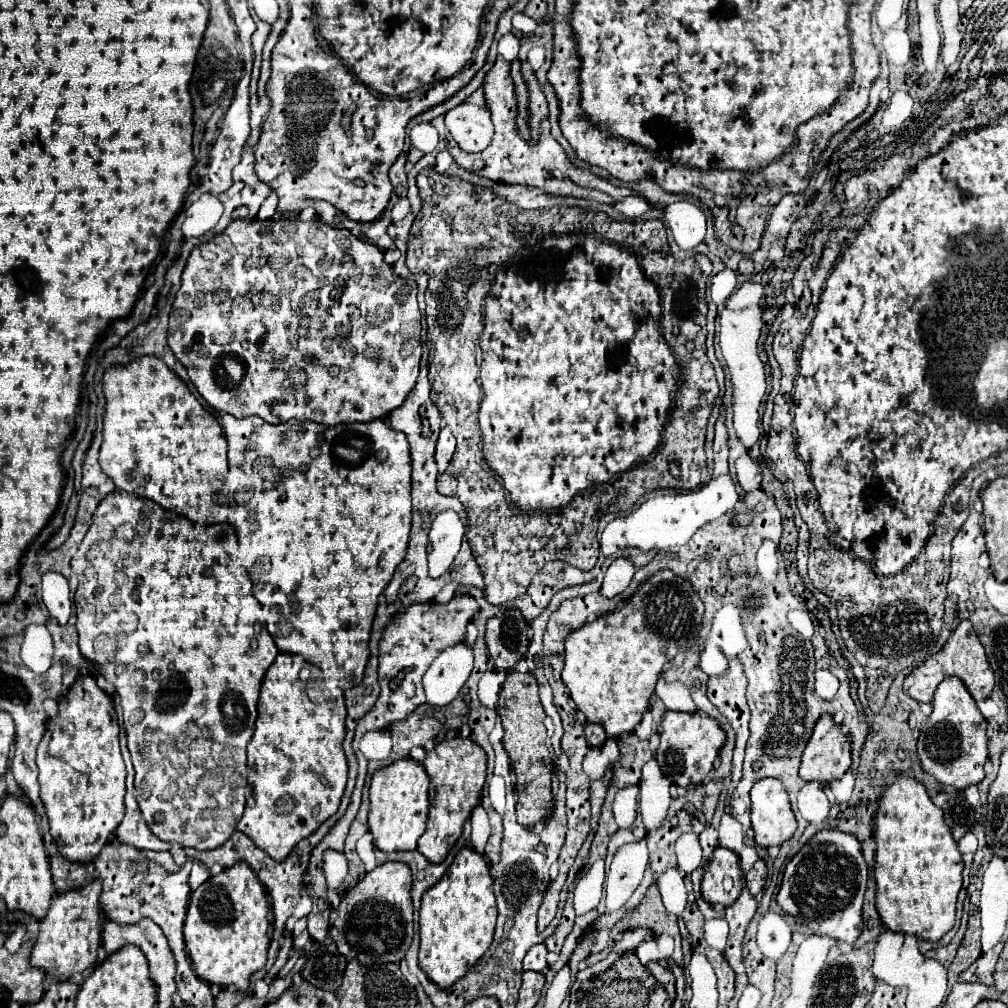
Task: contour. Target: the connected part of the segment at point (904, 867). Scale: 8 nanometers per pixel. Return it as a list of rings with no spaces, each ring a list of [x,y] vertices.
[[[898,775],[894,783],[886,785],[872,817],[872,837],[876,841],[876,909],[882,923],[918,939],[942,939],[954,925],[964,865],[940,807],[930,801],[922,783]]]

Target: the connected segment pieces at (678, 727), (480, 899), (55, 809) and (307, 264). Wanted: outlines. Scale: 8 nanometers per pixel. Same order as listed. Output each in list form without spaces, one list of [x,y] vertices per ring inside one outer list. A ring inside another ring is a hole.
[[[666,711],[662,725],[660,725],[660,747],[656,751],[656,761],[662,773],[682,789],[692,785],[700,785],[708,779],[714,759],[724,745],[724,731],[712,717],[700,717],[698,713],[680,713],[680,711]]]
[[[462,847],[448,867],[448,875],[444,875],[436,887],[430,887],[424,893],[420,909],[420,967],[438,987],[450,987],[454,981],[458,981],[492,945],[498,911],[488,867],[488,859],[482,853],[472,847]]]
[[[80,675],[66,695],[58,701],[58,713],[48,719],[42,741],[38,743],[38,781],[40,799],[46,807],[50,821],[50,835],[58,843],[58,851],[68,861],[88,863],[100,849],[114,839],[114,831],[124,817],[124,793],[126,793],[126,769],[118,745],[118,717],[110,695],[96,685],[92,675]]]
[[[236,219],[212,241],[192,249],[186,269],[182,273],[182,285],[172,303],[168,345],[174,351],[176,359],[188,369],[190,381],[194,383],[198,393],[206,399],[208,405],[212,405],[220,413],[228,413],[238,419],[258,415],[268,423],[286,423],[290,419],[314,421],[326,427],[334,427],[338,423],[354,423],[354,421],[366,423],[372,419],[382,419],[392,409],[400,407],[416,385],[418,365],[422,355],[420,309],[418,309],[416,293],[418,293],[416,281],[396,275],[392,267],[384,261],[384,253],[376,245],[368,243],[362,237],[352,237],[348,229],[334,229],[318,219],[314,221]],[[330,365],[338,367],[338,375],[330,375],[328,371]]]

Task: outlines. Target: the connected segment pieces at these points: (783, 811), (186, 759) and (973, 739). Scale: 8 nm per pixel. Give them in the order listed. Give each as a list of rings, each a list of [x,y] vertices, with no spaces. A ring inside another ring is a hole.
[[[760,779],[750,791],[750,799],[756,845],[768,849],[786,843],[796,831],[796,819],[782,783],[778,779]]]
[[[114,489],[112,495],[106,495],[92,515],[92,525],[84,535],[78,553],[72,559],[72,573],[78,577],[78,589],[74,595],[78,611],[78,637],[82,655],[96,663],[100,675],[114,683],[124,711],[124,729],[128,735],[128,749],[136,769],[136,801],[140,805],[142,817],[150,831],[168,843],[182,843],[184,847],[194,847],[200,851],[220,847],[234,831],[236,823],[244,813],[244,789],[246,789],[246,745],[254,733],[256,721],[256,703],[260,695],[260,683],[266,669],[278,655],[268,629],[262,619],[262,605],[252,595],[252,581],[244,567],[244,561],[238,553],[236,533],[228,523],[216,525],[192,525],[192,521],[176,515],[174,511],[162,509],[158,503],[148,499],[132,497],[120,489]]]
[[[944,679],[932,701],[932,715],[926,719],[916,753],[920,757],[922,769],[932,775],[938,783],[950,785],[956,789],[966,789],[984,779],[984,763],[988,759],[988,737],[986,737],[986,719],[982,717],[976,701],[968,695],[968,689],[960,679]]]

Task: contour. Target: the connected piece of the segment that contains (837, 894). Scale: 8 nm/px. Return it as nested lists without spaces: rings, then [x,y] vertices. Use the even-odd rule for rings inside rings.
[[[824,829],[818,831],[786,865],[776,901],[784,913],[792,915],[794,919],[802,919],[802,923],[814,935],[852,945],[858,939],[858,927],[864,923],[862,901],[866,879],[868,865],[856,837],[836,829]]]

